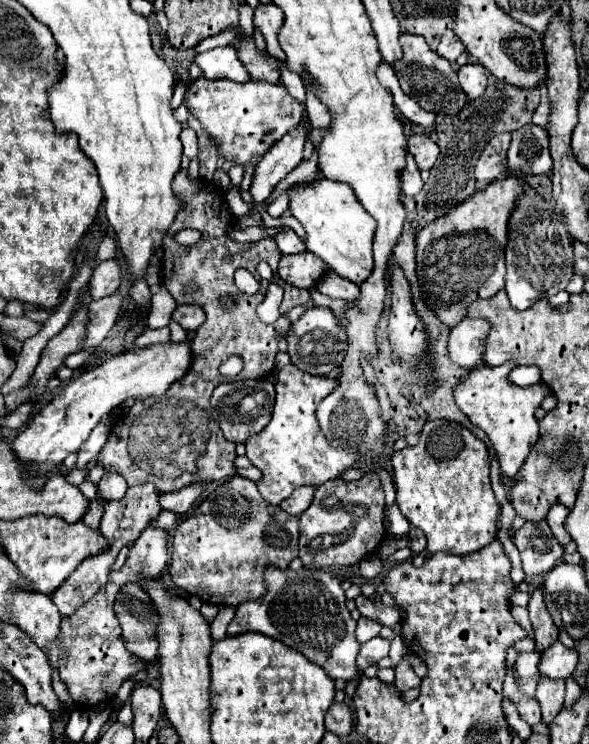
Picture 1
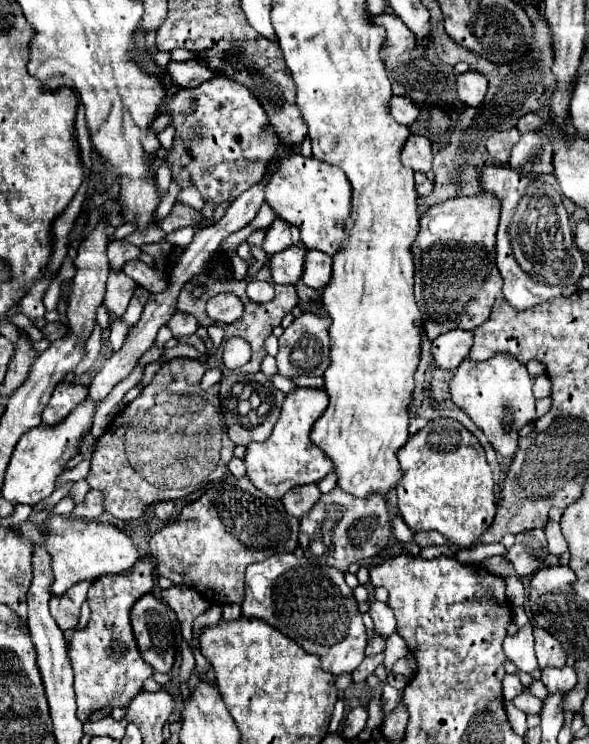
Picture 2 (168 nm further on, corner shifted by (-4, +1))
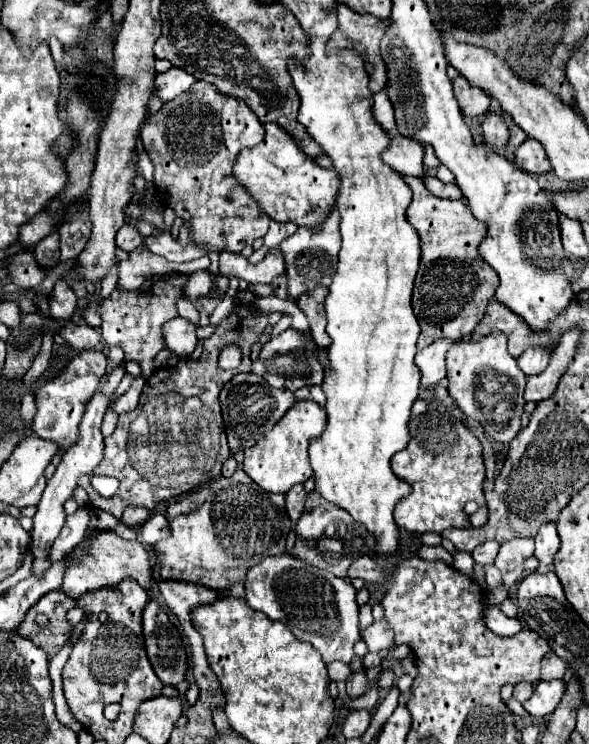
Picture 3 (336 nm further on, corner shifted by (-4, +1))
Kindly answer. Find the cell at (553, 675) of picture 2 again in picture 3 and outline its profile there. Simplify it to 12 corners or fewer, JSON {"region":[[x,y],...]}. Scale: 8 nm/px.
{"region":[[541,680],[523,702],[531,718],[545,718],[565,694],[561,680]]}

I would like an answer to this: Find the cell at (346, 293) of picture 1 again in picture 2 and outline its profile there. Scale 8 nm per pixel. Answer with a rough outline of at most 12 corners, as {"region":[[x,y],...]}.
{"region":[[309,250],[301,282],[323,290],[333,274],[333,258]]}

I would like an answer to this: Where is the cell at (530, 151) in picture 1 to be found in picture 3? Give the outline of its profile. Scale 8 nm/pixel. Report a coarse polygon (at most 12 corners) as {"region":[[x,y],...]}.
{"region":[[537,140],[515,150],[515,164],[527,174],[545,174],[551,162]]}

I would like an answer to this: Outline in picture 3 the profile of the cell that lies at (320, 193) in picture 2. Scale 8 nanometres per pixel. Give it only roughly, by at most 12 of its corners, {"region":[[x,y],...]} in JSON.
{"region":[[277,124],[233,176],[271,220],[311,230],[341,184]]}

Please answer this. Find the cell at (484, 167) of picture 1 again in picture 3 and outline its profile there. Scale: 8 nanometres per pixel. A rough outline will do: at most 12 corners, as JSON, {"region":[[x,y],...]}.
{"region":[[489,112],[481,122],[485,142],[503,148],[509,128]]}

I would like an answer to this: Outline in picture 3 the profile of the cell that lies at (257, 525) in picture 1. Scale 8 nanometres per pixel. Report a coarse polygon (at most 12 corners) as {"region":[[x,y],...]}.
{"region":[[241,468],[189,506],[155,546],[161,578],[225,590],[281,554],[285,494]]}

